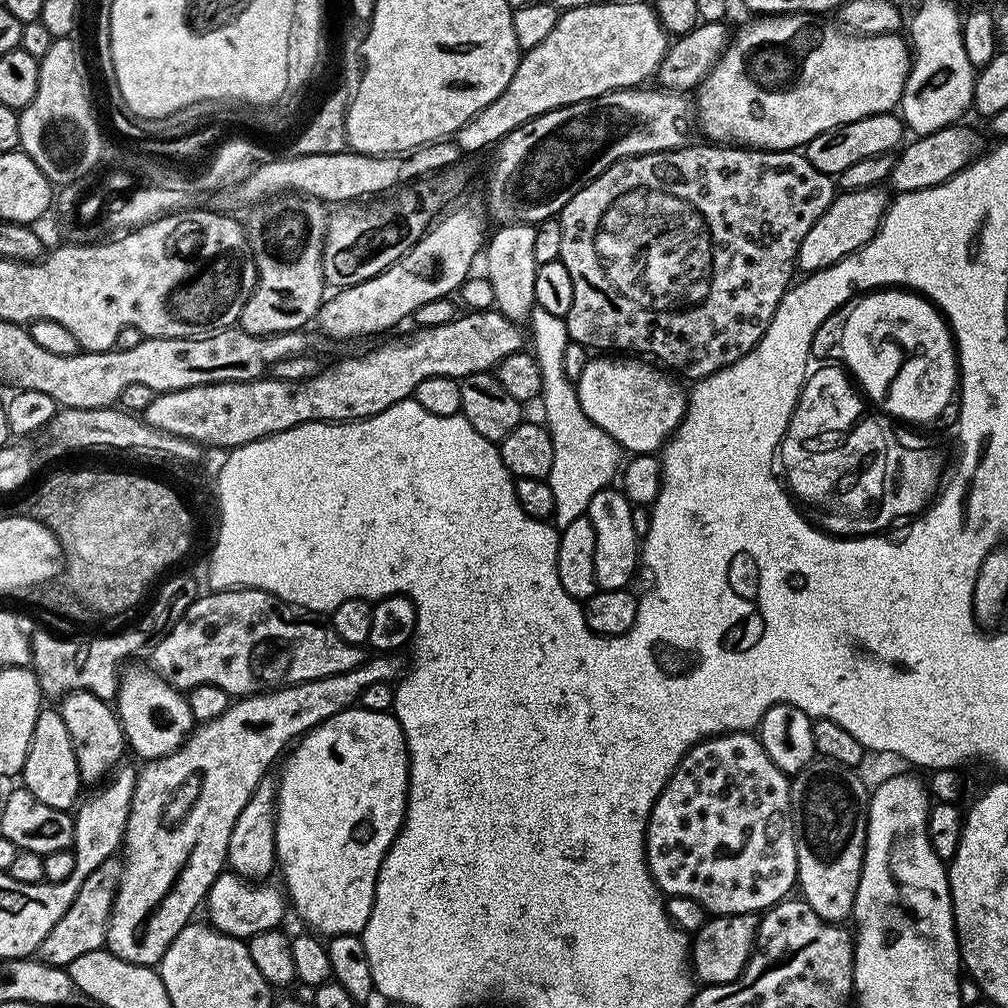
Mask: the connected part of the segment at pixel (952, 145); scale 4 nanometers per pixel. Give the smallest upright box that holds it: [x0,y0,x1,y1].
[889,122,985,192]

